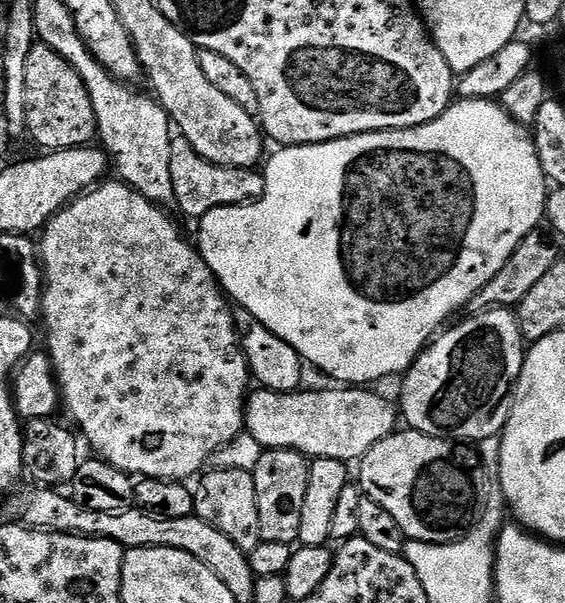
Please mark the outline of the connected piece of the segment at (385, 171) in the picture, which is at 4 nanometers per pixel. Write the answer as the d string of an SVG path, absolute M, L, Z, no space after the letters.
M464 100L452 102L451 105L443 111L442 114L433 122L422 124L416 128L394 128L388 132L366 132L365 134L357 134L356 136L346 136L340 140L330 140L324 144L293 144L290 146L280 147L279 152L275 152L266 161L267 168L263 172L265 178L265 190L263 196L259 200L252 200L249 204L234 204L233 206L225 206L217 210L209 210L209 214L198 217L199 224L199 240L197 239L197 247L199 253L203 256L203 260L209 266L209 270L215 275L220 288L238 307L249 310L249 314L253 314L253 318L257 318L259 324L264 324L269 330L273 330L273 334L277 334L277 338L281 338L285 342L289 342L289 346L293 346L293 350L297 350L297 354L302 356L308 365L319 368L327 376L331 376L335 382L343 386L369 386L375 379L382 378L389 374L406 373L411 367L412 362L419 357L420 352L427 347L429 341L448 323L447 319L454 314L458 308L467 308L471 299L480 292L486 284L493 278L493 274L497 274L497 270L501 270L501 266L505 266L505 262L509 262L509 258L513 254L513 250L517 250L519 243L528 236L530 232L536 231L545 220L547 210L547 194L549 191L549 181L545 173L541 170L541 158L535 149L535 141L532 133L528 131L524 125L516 122L502 106L502 103L495 100Z

